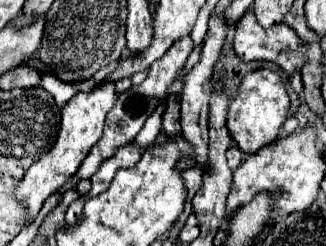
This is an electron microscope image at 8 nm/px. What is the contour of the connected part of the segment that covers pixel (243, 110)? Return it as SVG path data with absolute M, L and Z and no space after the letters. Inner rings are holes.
M268 68L248 72L238 88L236 98L232 100L228 108L230 136L244 154L254 154L262 146L278 138L278 130L284 124L284 120L288 118L288 112L290 112L290 100L288 100L288 94L286 94L286 88L280 76Z

